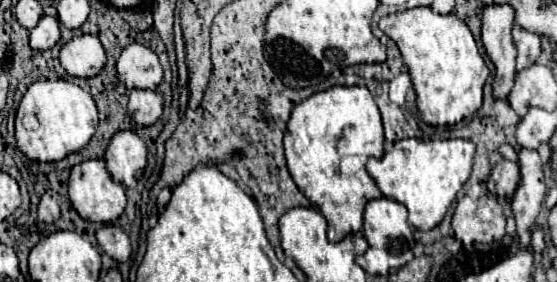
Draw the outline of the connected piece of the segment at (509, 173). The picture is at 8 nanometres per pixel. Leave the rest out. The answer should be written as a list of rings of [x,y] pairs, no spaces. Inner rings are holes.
[[[502,159],[490,173],[490,179],[488,179],[488,191],[498,195],[500,201],[512,201],[514,197],[514,191],[518,189],[518,165],[512,163],[512,161],[506,161]]]

